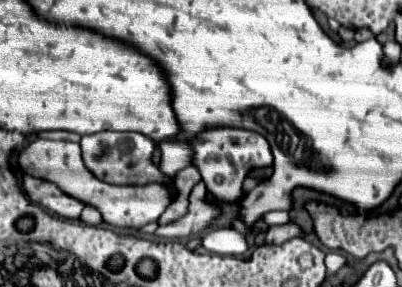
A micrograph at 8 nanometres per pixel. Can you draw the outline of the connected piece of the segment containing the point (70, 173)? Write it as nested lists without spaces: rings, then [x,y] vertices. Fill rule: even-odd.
[[[36,139],[28,143],[18,153],[18,167],[24,175],[32,175],[38,179],[46,179],[54,185],[58,185],[68,197],[74,197],[82,201],[84,205],[92,205],[102,213],[104,223],[112,227],[130,227],[138,229],[152,221],[158,221],[158,217],[166,211],[166,207],[172,203],[172,187],[162,183],[148,183],[148,185],[110,185],[94,177],[82,163],[80,157],[80,145],[68,143],[68,141],[46,141]]]

